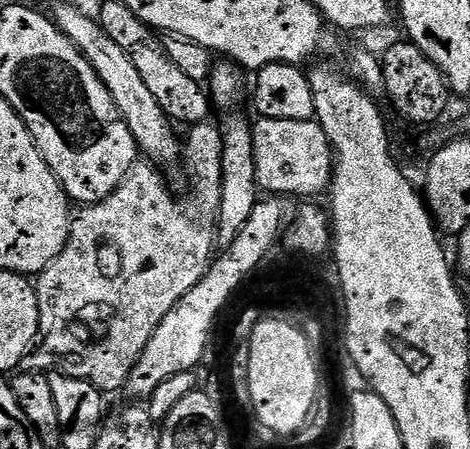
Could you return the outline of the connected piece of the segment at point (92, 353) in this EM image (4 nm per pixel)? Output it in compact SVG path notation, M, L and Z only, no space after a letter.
M146 159L136 160L135 166L127 172L125 179L121 179L118 187L104 201L99 201L96 205L84 205L74 210L71 218L71 234L61 251L61 255L57 255L57 259L53 259L53 263L49 263L49 267L45 267L34 282L37 291L37 303L39 304L39 339L25 355L21 366L22 372L46 373L48 375L54 372L64 373L67 377L85 379L89 383L93 383L105 395L111 395L118 389L120 392L126 386L137 359L141 359L141 351L145 351L149 339L153 339L153 331L157 331L157 327L161 327L161 321L165 319L165 315L169 315L169 311L173 311L173 307L177 307L179 300L189 291L193 291L193 287L197 287L200 279L207 274L208 269L212 268L212 230L210 233L201 222L194 221L183 210L182 203L171 194L170 187L163 182L163 177L159 173L162 172L150 161Z

